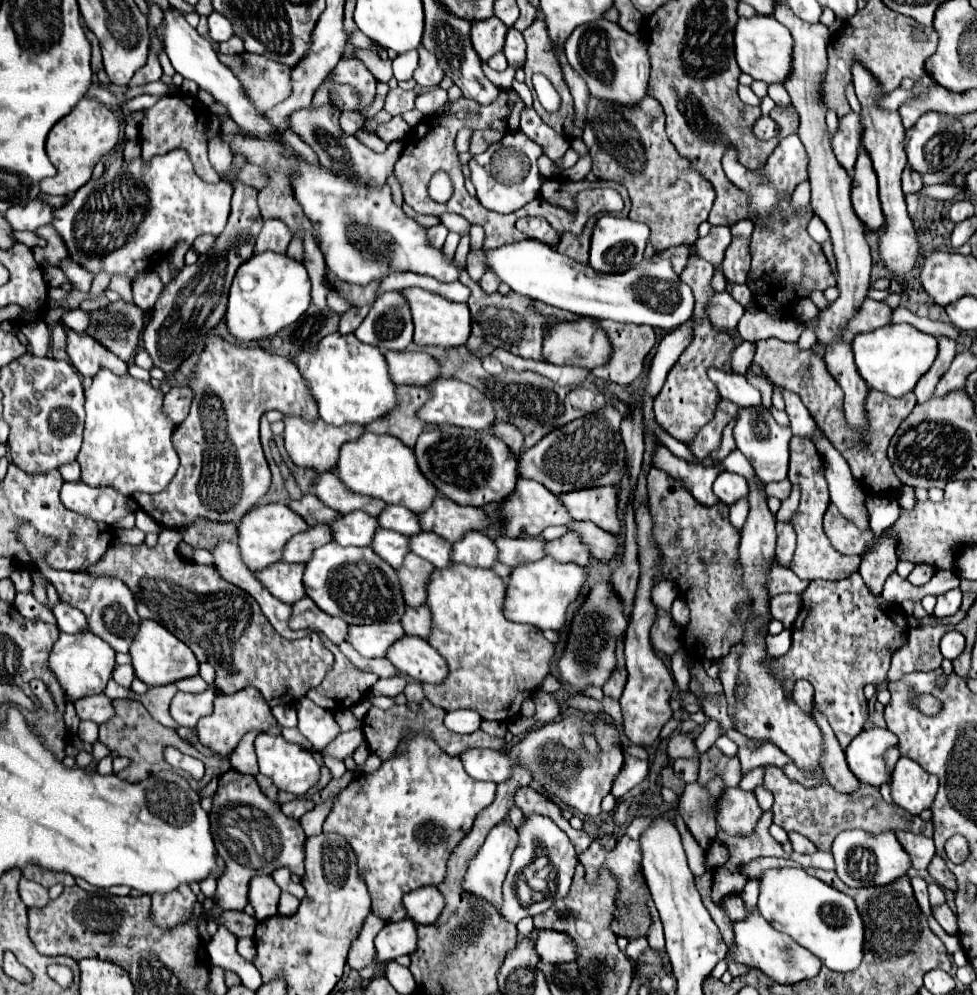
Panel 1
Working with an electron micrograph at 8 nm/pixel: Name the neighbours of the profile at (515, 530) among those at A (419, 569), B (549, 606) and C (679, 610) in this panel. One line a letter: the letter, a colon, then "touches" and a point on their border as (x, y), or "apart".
A: apart
B: apart
C: apart

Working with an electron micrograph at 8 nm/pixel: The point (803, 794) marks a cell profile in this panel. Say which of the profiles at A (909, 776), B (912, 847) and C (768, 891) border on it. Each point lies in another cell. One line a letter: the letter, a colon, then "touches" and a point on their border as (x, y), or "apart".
A: touches (905, 810)
B: touches (914, 833)
C: apart

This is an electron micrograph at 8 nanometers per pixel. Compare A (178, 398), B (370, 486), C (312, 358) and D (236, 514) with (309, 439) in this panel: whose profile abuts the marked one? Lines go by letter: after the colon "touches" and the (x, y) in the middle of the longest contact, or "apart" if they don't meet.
A: apart
B: touches (346, 443)
C: touches (342, 425)
D: touches (301, 418)

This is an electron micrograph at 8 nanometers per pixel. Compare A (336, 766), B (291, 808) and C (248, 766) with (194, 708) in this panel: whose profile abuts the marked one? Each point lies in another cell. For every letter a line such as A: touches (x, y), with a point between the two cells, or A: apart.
A: apart
B: apart
C: apart

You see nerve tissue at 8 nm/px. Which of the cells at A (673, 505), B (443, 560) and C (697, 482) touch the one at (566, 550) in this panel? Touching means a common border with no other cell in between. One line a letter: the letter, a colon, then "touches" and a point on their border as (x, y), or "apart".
A: apart
B: apart
C: apart

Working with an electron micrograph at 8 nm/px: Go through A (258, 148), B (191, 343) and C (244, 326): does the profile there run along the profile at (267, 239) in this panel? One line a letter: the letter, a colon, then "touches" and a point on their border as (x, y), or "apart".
A: touches (286, 226)
B: touches (257, 236)
C: touches (271, 251)

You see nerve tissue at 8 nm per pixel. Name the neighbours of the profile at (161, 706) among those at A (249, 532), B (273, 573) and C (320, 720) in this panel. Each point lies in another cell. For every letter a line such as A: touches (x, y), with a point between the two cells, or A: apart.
A: apart
B: apart
C: apart

